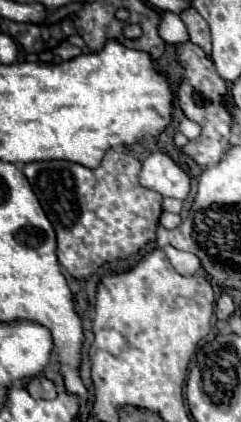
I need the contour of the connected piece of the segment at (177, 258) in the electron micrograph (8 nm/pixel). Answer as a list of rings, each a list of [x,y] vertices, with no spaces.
[[[165,246],[163,250],[167,252],[171,266],[173,266],[179,274],[183,274],[183,276],[193,276],[195,272],[201,270],[201,262],[199,262],[199,258],[197,258],[195,254],[177,250],[177,248],[173,248],[173,246]]]

